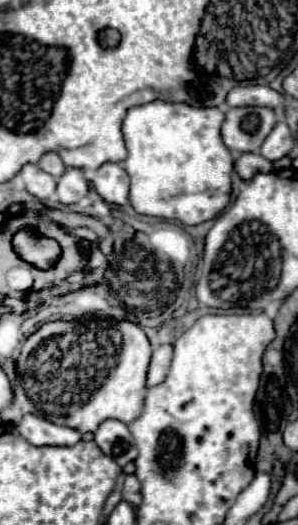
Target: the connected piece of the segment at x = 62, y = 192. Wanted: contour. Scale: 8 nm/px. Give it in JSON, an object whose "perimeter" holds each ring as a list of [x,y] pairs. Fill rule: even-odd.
{"perimeter":[[[67,169],[57,181],[57,201],[63,205],[79,203],[89,191],[89,183],[81,169]]]}

